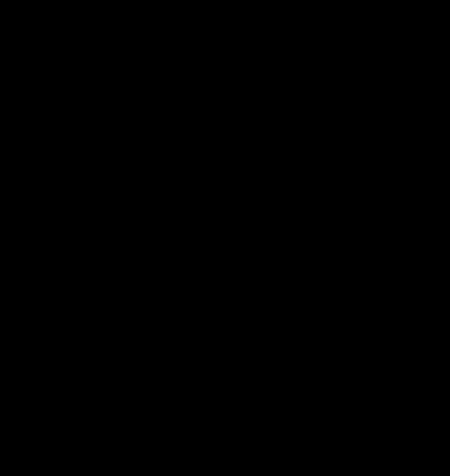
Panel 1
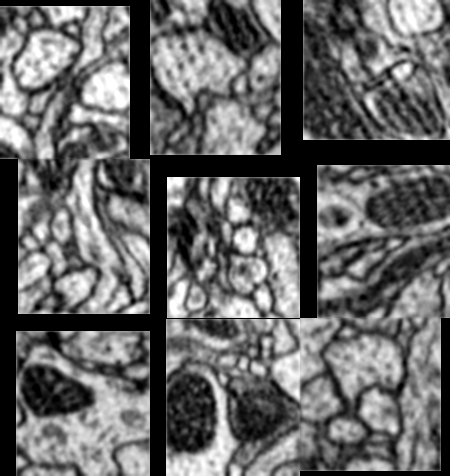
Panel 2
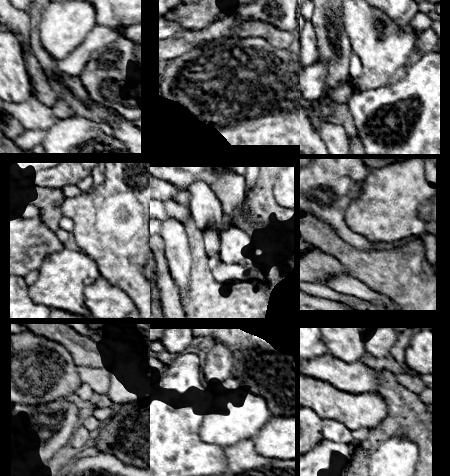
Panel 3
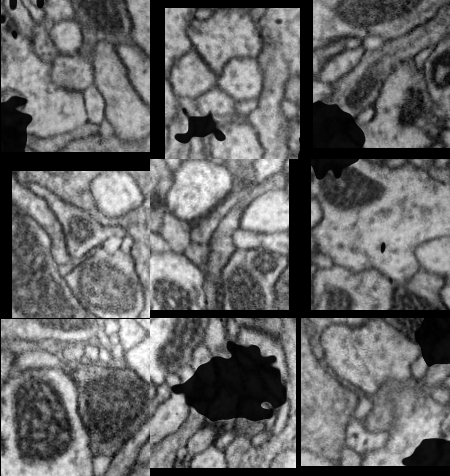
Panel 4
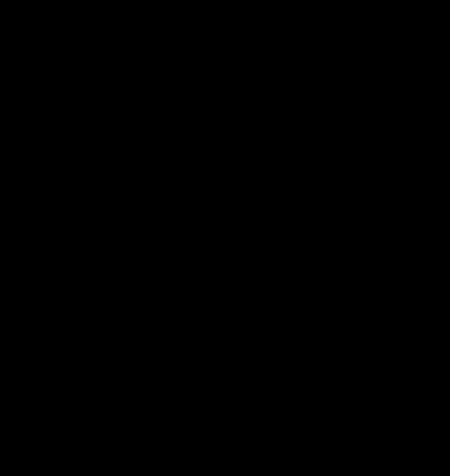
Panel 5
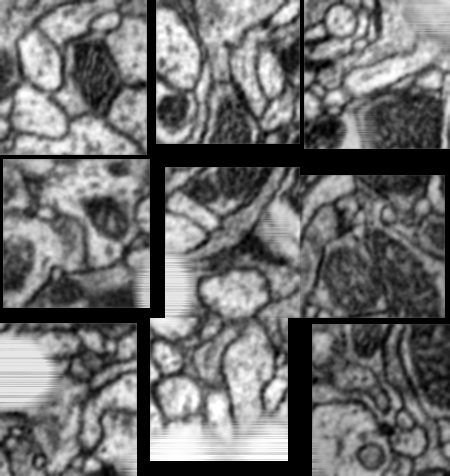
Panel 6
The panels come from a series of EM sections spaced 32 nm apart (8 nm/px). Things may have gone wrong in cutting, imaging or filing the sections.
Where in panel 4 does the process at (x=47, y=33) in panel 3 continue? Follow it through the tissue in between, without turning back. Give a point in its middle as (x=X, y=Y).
(x=272, y=212)

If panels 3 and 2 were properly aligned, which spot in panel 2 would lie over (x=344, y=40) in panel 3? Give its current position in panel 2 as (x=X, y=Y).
(x=394, y=288)

